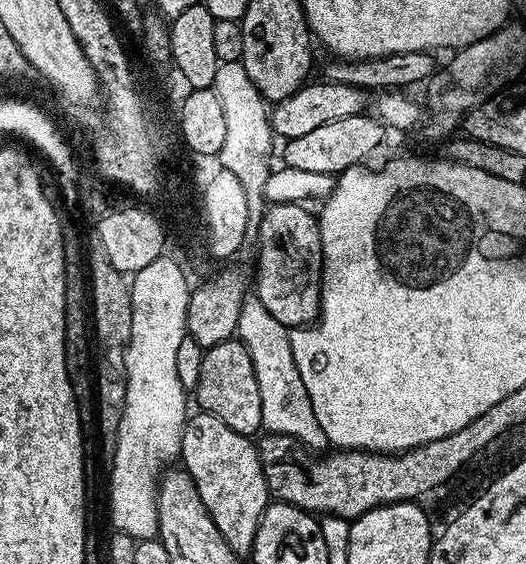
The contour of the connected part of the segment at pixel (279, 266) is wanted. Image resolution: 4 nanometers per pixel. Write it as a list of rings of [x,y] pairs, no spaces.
[[[280,202],[269,209],[261,215],[262,223],[258,226],[256,297],[262,301],[264,308],[268,308],[268,312],[272,312],[272,316],[276,316],[276,320],[280,320],[280,324],[288,328],[305,328],[319,317],[322,309],[322,233],[318,219],[306,211],[309,209],[305,205],[296,202]]]

